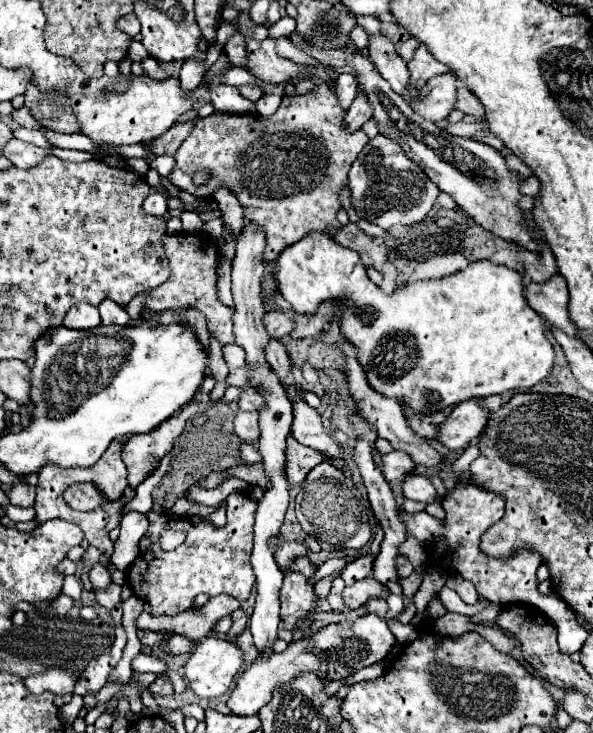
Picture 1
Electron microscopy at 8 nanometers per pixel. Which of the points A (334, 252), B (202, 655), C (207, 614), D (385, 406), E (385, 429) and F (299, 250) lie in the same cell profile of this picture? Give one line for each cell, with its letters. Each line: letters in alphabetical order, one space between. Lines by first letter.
A F
B
C
D E

